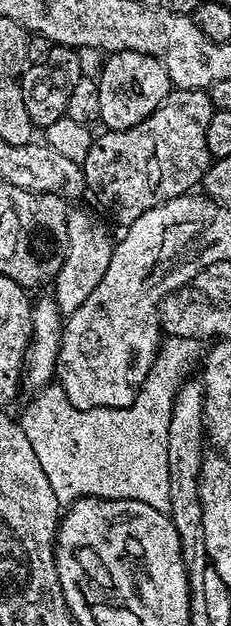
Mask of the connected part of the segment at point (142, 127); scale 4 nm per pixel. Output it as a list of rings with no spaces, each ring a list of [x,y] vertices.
[[[150,113],[145,119],[141,119],[141,123],[128,129],[100,132],[101,135],[94,138],[88,155],[82,162],[86,192],[95,196],[96,203],[100,205],[98,208],[112,222],[120,221],[120,226],[123,227],[141,219],[145,211],[153,211],[153,207],[169,199],[184,196],[179,189],[163,189],[163,169],[159,169],[159,145],[155,145],[155,125],[151,125],[151,121],[155,121],[155,117]]]

